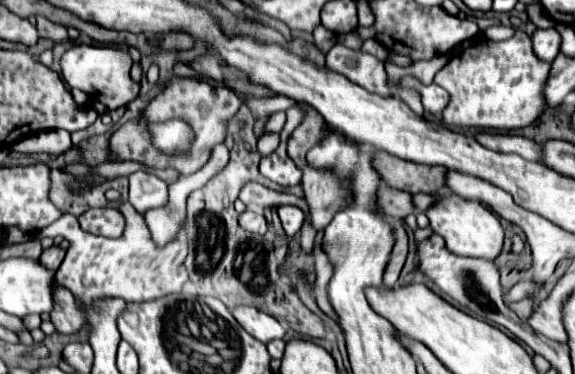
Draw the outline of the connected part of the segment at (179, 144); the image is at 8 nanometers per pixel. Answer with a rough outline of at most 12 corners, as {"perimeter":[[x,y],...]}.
{"perimeter":[[182,120],[152,124],[154,146],[166,154],[186,152],[190,126]]}

